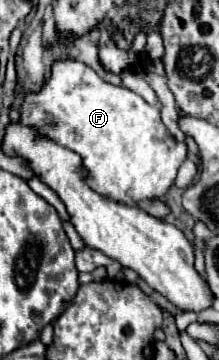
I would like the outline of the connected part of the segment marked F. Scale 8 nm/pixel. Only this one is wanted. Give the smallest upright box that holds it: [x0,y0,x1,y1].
[20,60,186,206]

